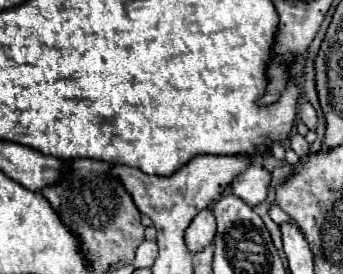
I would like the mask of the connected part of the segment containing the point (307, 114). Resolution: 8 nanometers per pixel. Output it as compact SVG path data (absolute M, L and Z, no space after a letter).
M300 100L298 116L300 116L300 120L302 120L310 130L316 126L316 110L314 110L312 104L308 104L306 100Z

